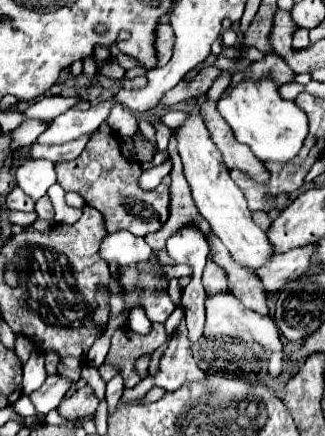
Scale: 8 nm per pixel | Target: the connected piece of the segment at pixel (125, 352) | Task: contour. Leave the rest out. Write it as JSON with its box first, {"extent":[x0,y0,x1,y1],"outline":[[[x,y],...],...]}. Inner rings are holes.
{"extent":[106,323,168,389],"outline":[[[162,323],[152,325],[150,335],[136,335],[128,327],[118,329],[112,335],[110,353],[106,357],[106,363],[120,367],[120,375],[124,377],[124,387],[130,389],[142,381],[142,377],[136,373],[136,361],[142,355],[154,355],[154,351],[164,345],[168,339],[166,329]]]}

